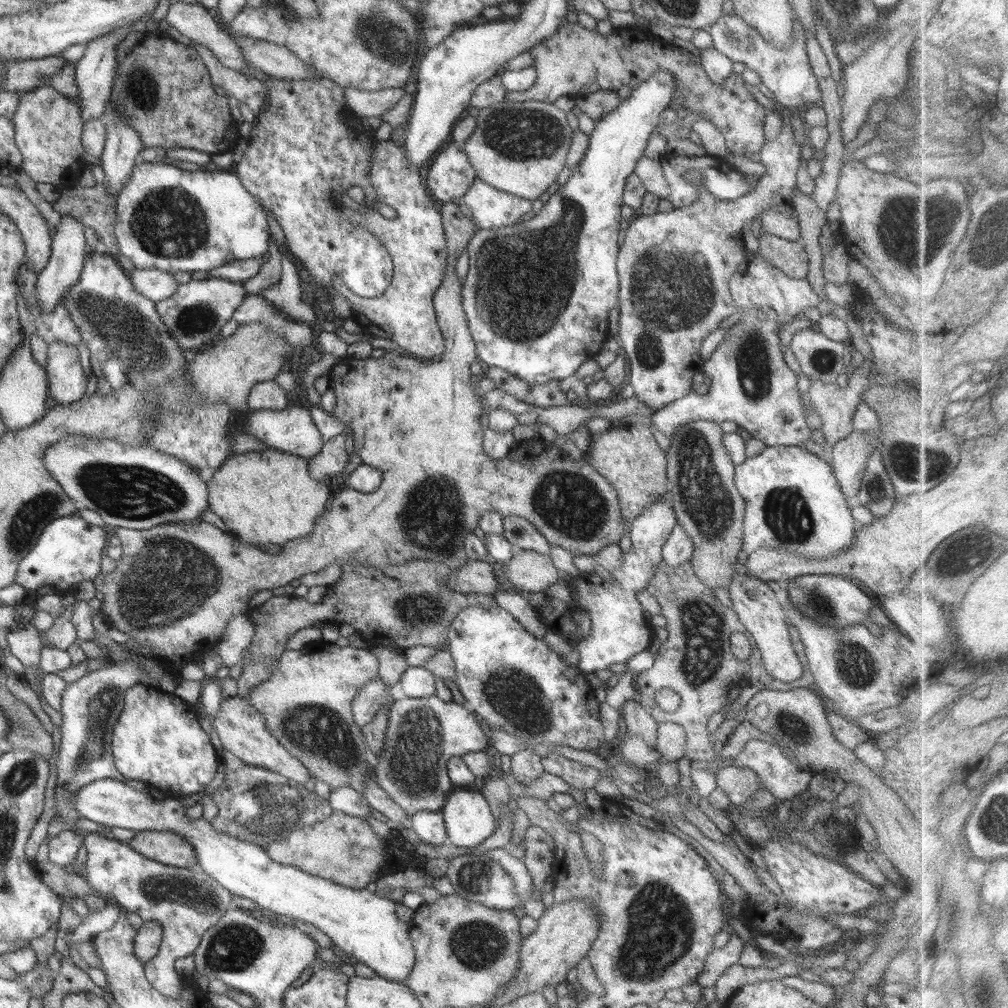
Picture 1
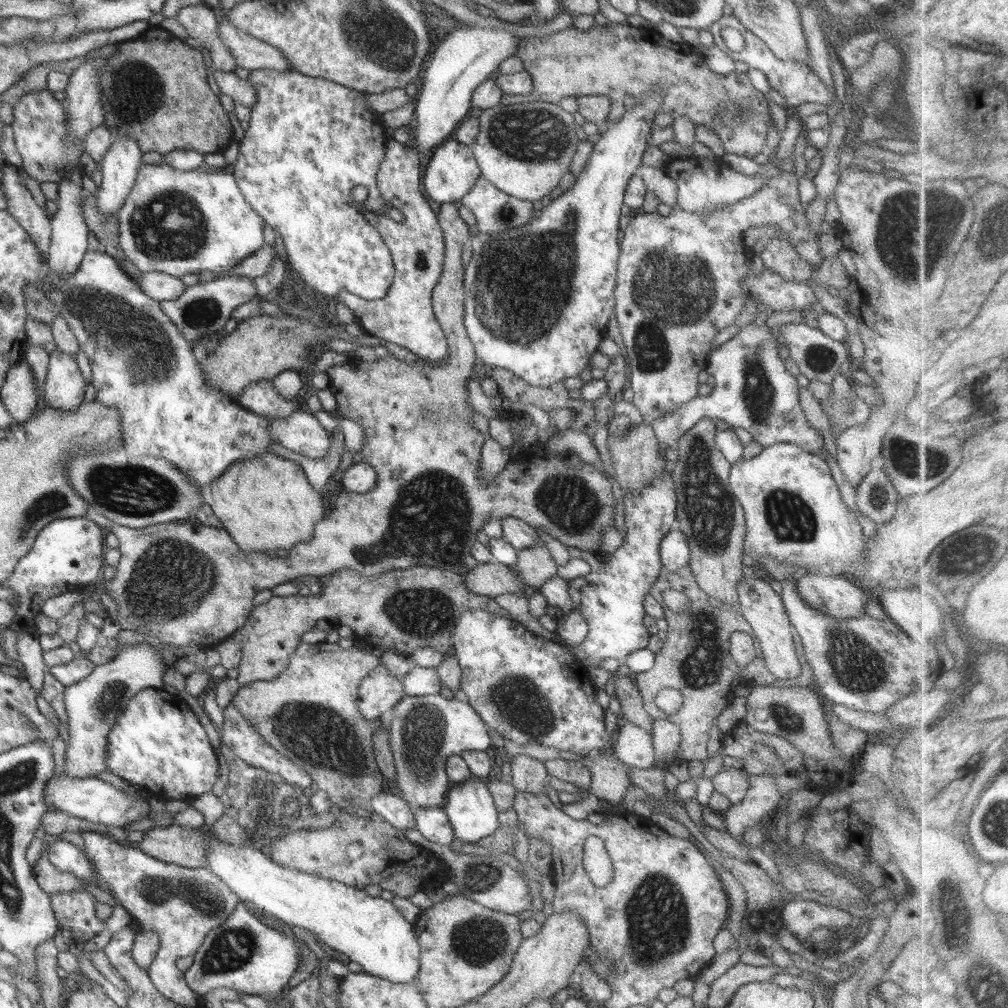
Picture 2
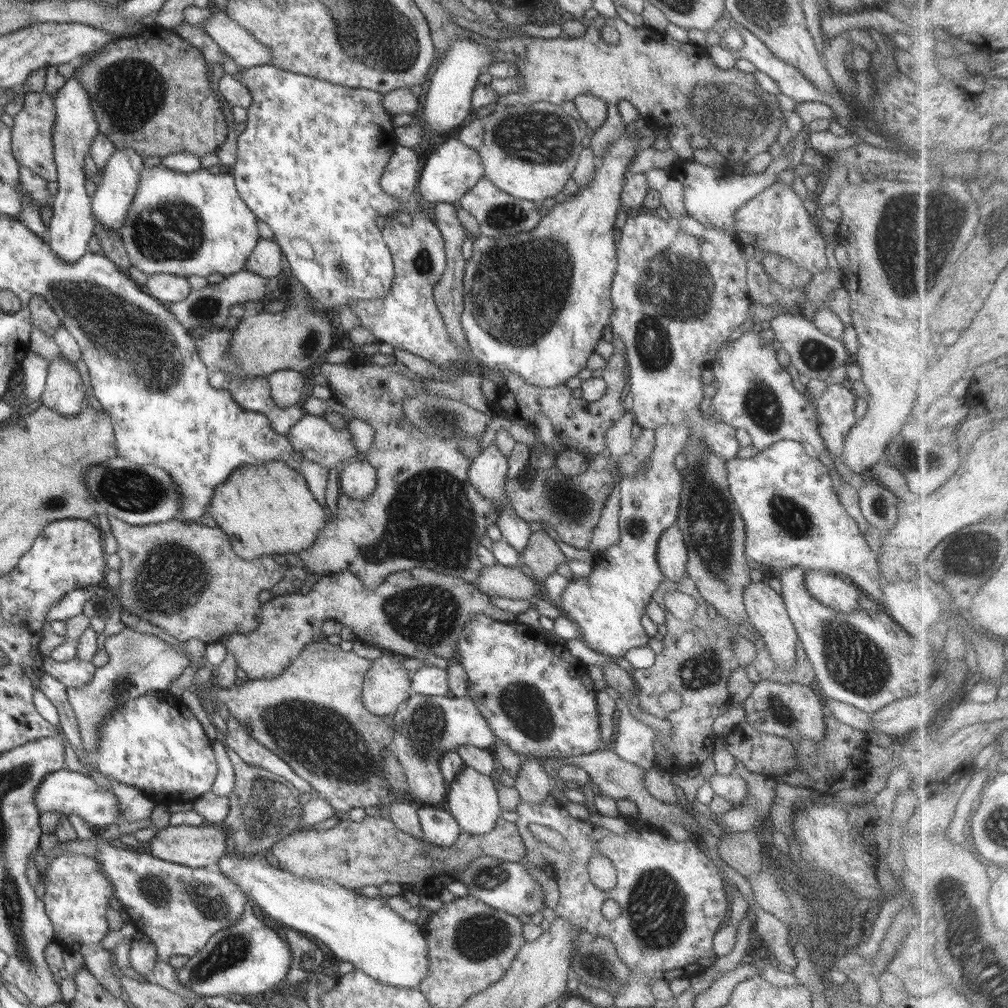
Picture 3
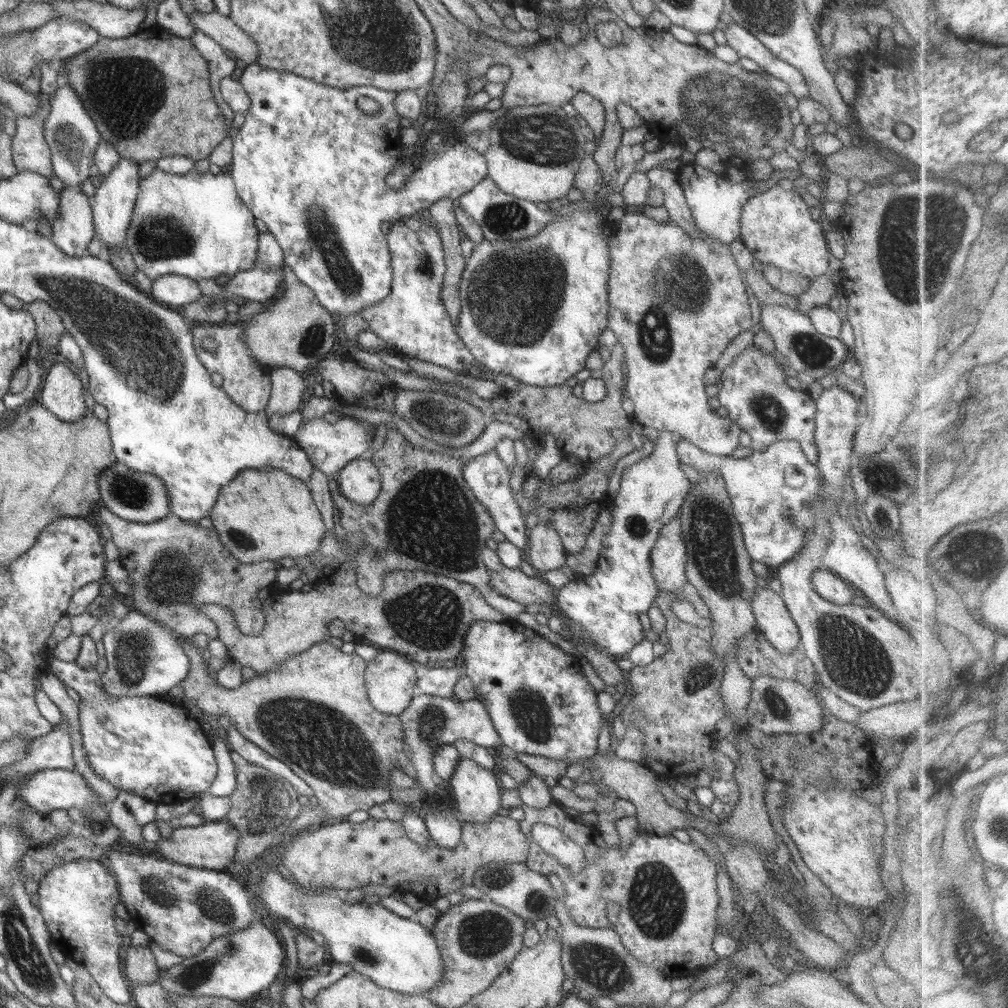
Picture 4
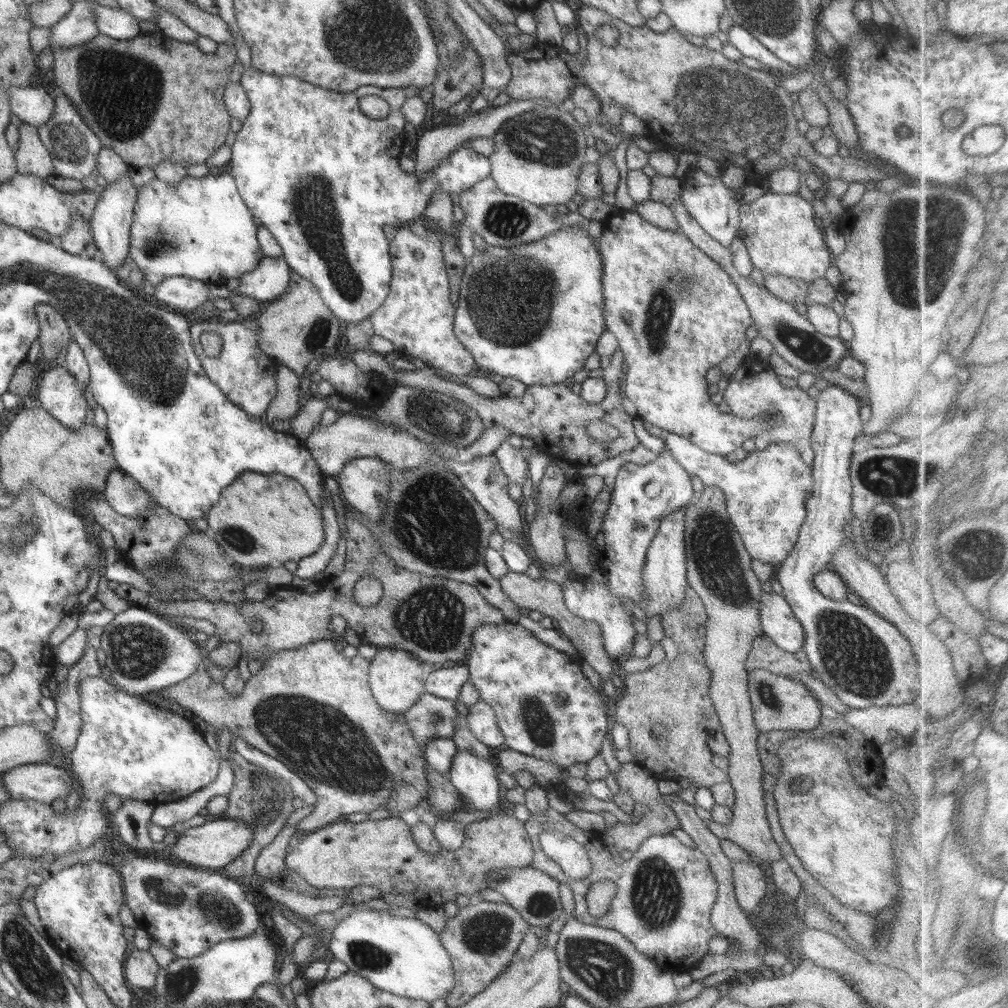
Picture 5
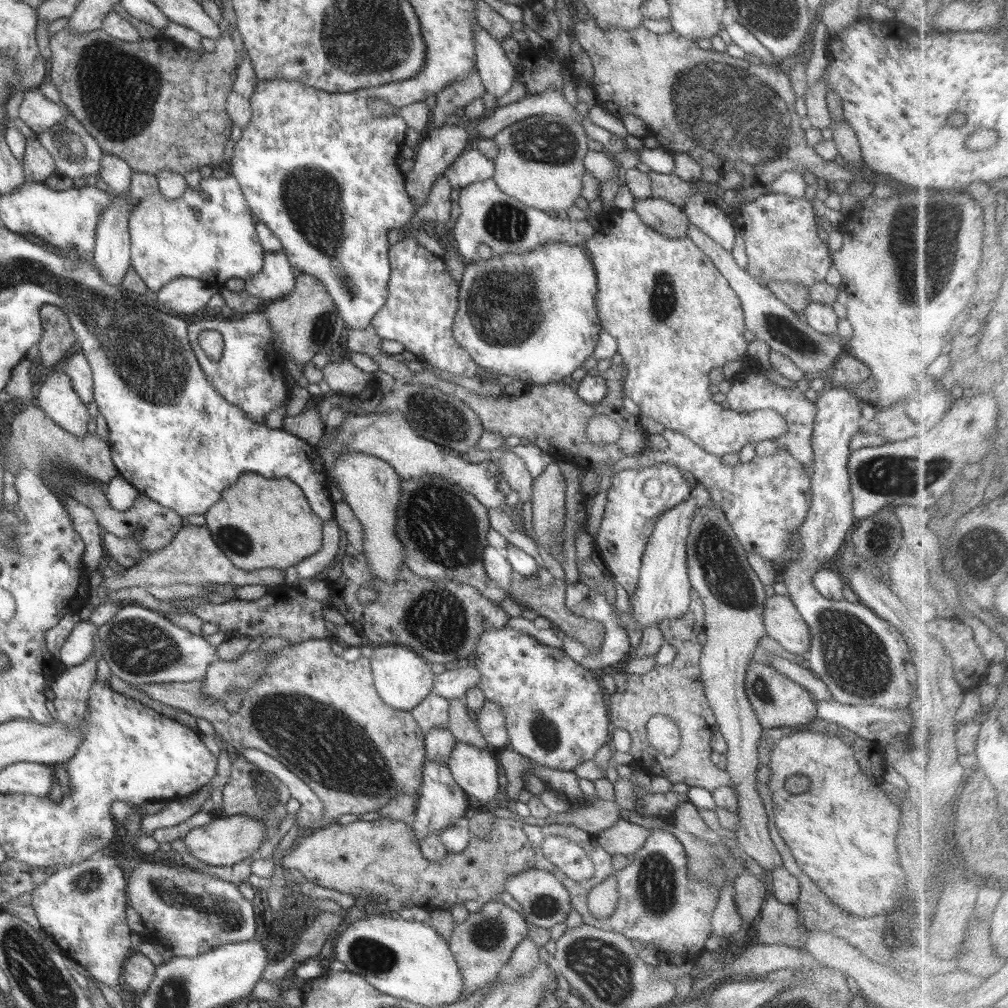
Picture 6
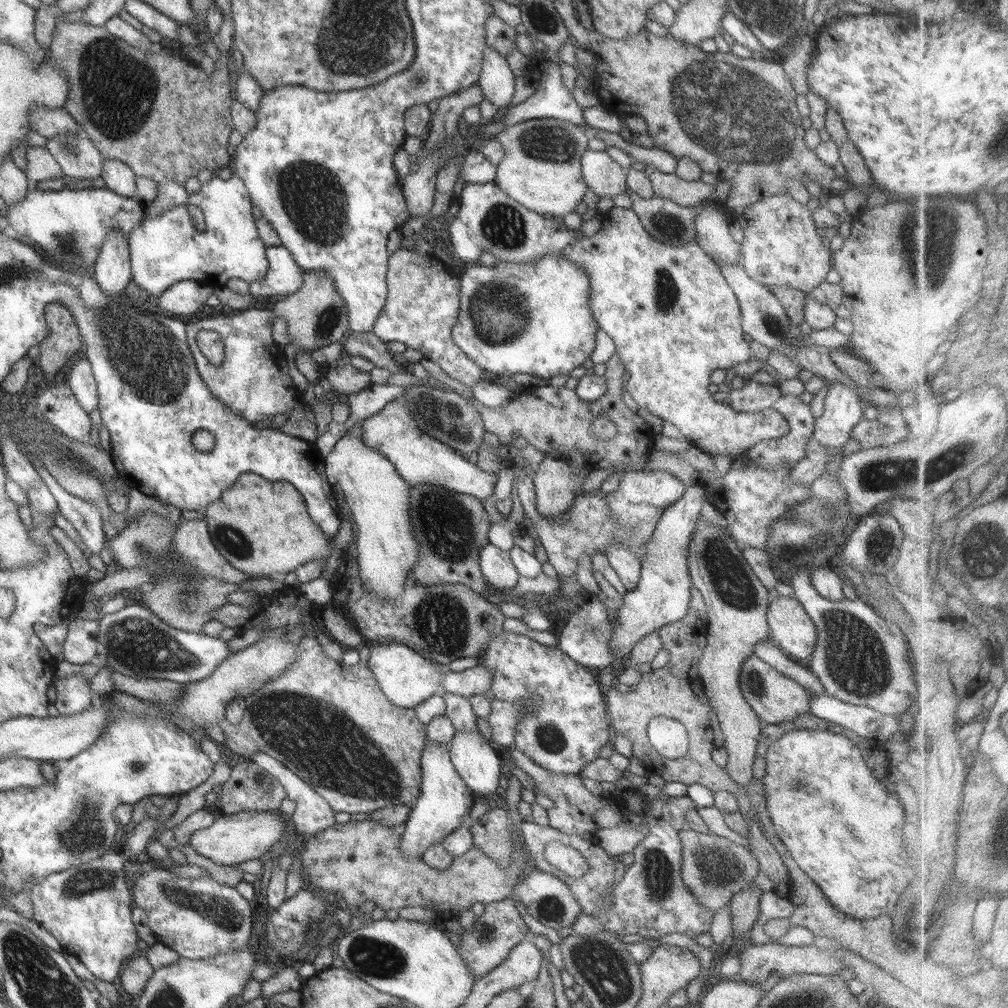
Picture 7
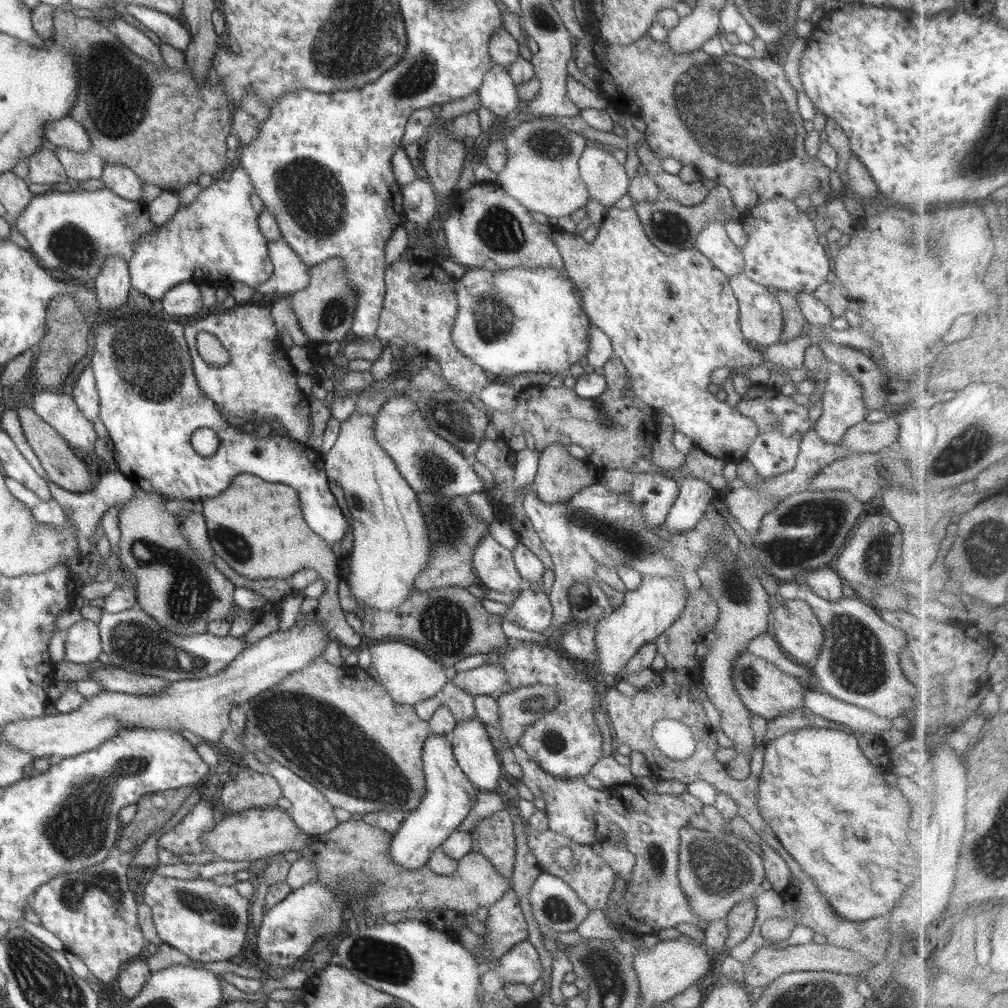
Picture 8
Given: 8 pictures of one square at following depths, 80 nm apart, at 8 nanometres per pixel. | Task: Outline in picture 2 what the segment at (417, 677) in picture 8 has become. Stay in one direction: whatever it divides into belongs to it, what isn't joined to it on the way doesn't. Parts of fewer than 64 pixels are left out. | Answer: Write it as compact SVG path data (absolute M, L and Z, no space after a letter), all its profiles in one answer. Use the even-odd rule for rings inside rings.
M380 663L359 686L357 705L366 720L376 720L388 715L406 694L400 678Z

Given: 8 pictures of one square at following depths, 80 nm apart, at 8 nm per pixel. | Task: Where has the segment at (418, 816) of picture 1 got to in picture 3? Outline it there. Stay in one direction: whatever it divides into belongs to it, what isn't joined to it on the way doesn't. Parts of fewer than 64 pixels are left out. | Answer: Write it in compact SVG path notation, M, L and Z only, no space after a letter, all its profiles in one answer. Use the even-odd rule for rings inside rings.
M424 804L418 805L417 813L426 842L448 848L459 839L462 830L448 809Z

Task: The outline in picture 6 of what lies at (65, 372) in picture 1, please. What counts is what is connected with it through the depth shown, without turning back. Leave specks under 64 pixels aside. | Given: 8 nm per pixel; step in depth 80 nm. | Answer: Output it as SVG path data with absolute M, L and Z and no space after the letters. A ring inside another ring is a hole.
M59 368L53 369L46 371L40 382L42 385L36 405L70 434L84 436L86 424L90 420L87 403L74 389L69 375Z

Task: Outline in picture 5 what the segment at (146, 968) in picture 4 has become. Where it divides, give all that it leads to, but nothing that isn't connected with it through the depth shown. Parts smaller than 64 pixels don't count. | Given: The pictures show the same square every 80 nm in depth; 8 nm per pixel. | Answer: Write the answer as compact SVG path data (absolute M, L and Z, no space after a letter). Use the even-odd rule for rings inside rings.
M131 947L123 964L123 972L129 987L134 990L152 990L155 987L160 965L149 950Z

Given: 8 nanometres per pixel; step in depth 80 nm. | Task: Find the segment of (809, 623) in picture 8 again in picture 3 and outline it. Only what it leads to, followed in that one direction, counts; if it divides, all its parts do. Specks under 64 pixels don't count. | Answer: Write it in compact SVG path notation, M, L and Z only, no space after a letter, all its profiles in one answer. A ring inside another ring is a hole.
M752 582L745 588L744 604L749 614L750 624L757 630L766 644L765 655L777 664L777 667L783 671L789 671L796 662L796 644L798 644L798 636L795 626L787 613L782 595L770 588L767 582Z

